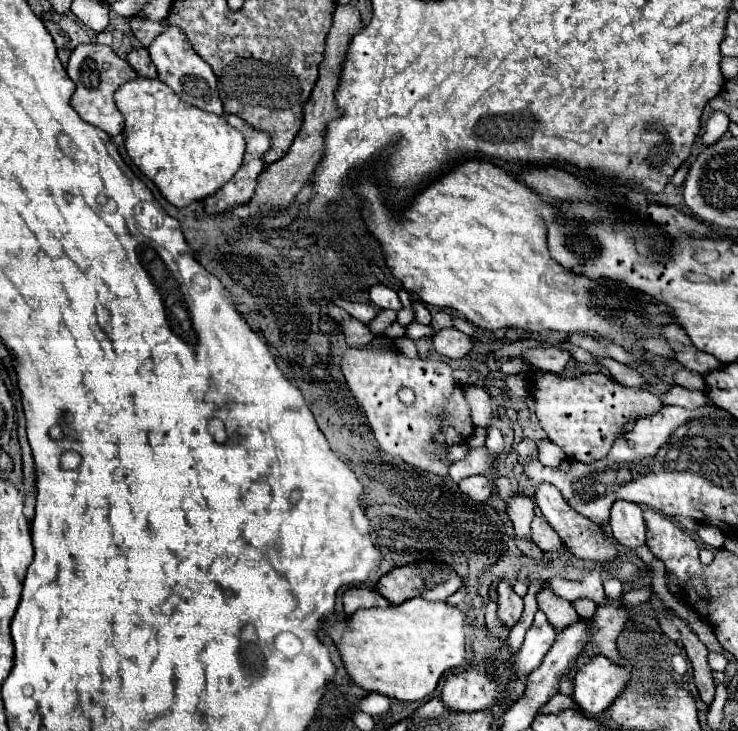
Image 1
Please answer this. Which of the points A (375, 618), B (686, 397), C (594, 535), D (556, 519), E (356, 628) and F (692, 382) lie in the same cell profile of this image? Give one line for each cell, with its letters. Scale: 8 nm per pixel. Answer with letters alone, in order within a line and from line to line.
A E
B
C D
F

